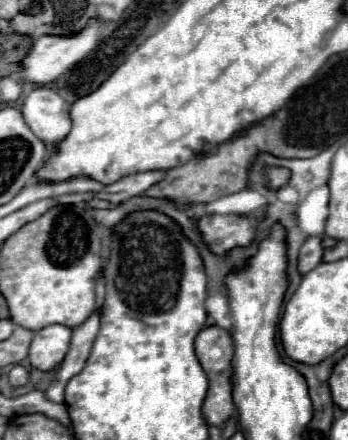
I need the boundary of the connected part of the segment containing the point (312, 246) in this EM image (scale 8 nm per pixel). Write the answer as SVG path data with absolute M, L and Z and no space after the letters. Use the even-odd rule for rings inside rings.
M309 237L303 247L299 249L299 259L297 259L297 271L299 275L309 273L321 263L323 247L321 247L321 237Z

